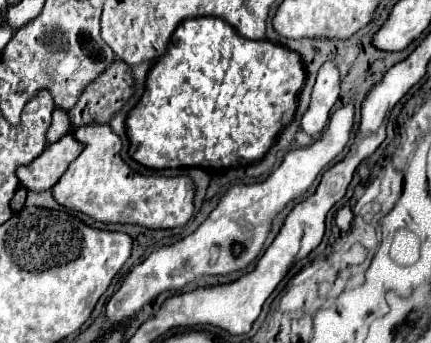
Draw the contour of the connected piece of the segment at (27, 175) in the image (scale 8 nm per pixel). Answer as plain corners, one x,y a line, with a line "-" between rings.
68,133
56,143
50,143
34,163
18,167
18,179
22,187
34,193
52,189
54,183
58,183
58,179
64,175
68,165
78,157
78,153
82,153
82,147
84,145
74,137
74,133

